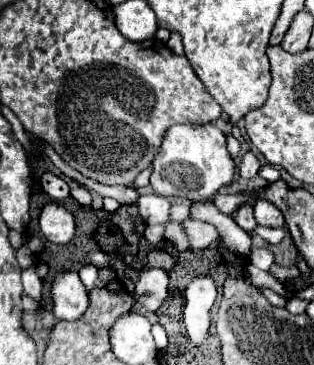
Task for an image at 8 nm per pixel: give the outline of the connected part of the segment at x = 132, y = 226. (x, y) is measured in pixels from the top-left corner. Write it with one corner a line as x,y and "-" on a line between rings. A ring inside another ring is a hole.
68,198
68,204
70,204
70,212
78,216
78,228
72,242
64,246
46,244
46,256
36,256
38,264
44,262
50,266
50,280
58,272
74,272
74,270
80,270
84,264
92,262
96,268
110,266
112,270
116,270
120,284
132,292
144,270
150,270
150,268
172,270
172,266
176,264
176,260
168,252
140,252
140,242
144,240
146,224
138,214
136,204
120,206
116,212
80,206
74,198

